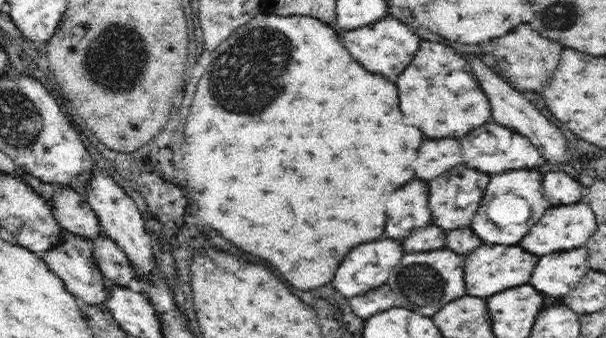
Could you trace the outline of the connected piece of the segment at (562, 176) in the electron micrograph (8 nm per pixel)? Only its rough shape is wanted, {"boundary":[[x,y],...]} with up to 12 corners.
{"boundary":[[545,167],[548,205],[570,205],[585,190],[570,169]]}

